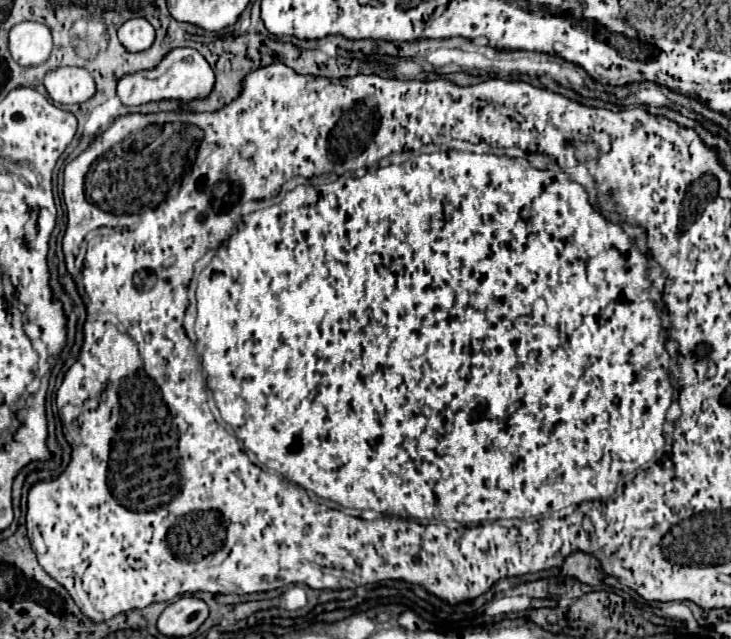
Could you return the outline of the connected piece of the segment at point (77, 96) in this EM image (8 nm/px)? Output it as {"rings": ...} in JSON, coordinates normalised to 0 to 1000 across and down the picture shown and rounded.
{"rings":[[[81,105],[62,121],[62,139],[75,161],[116,161],[130,149],[130,127],[114,105]]]}

